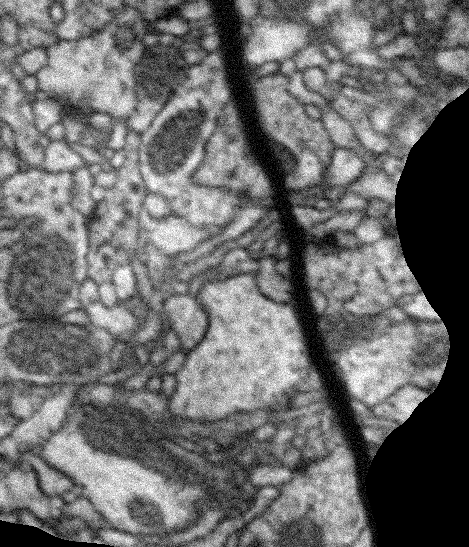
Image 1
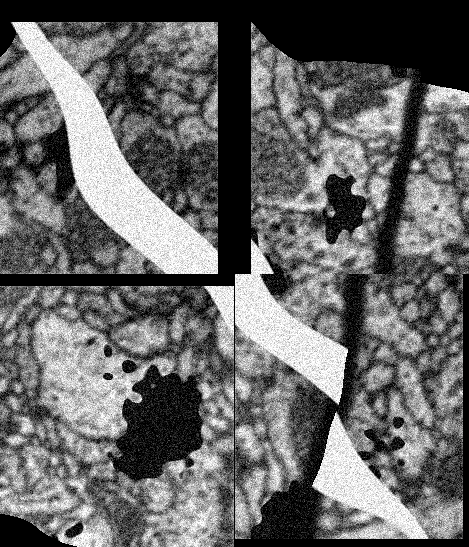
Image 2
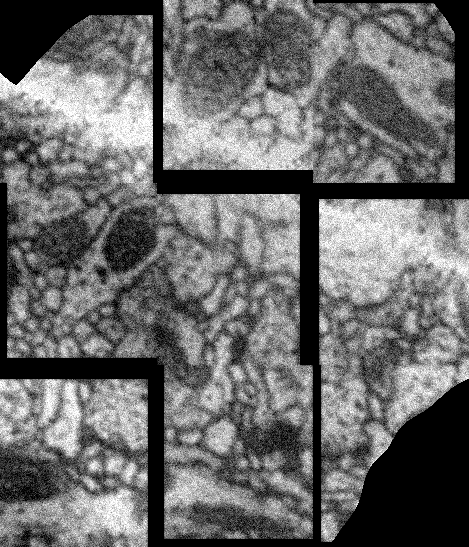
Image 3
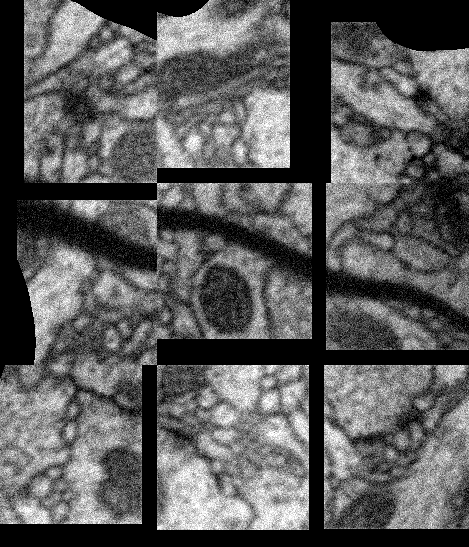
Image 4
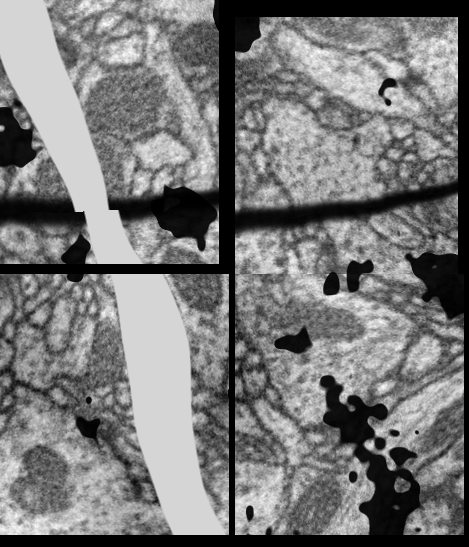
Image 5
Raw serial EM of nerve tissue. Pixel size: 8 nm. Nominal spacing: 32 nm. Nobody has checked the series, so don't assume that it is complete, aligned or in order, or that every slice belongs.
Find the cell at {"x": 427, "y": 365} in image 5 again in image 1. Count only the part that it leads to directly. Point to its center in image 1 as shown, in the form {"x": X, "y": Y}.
{"x": 345, "y": 166}

